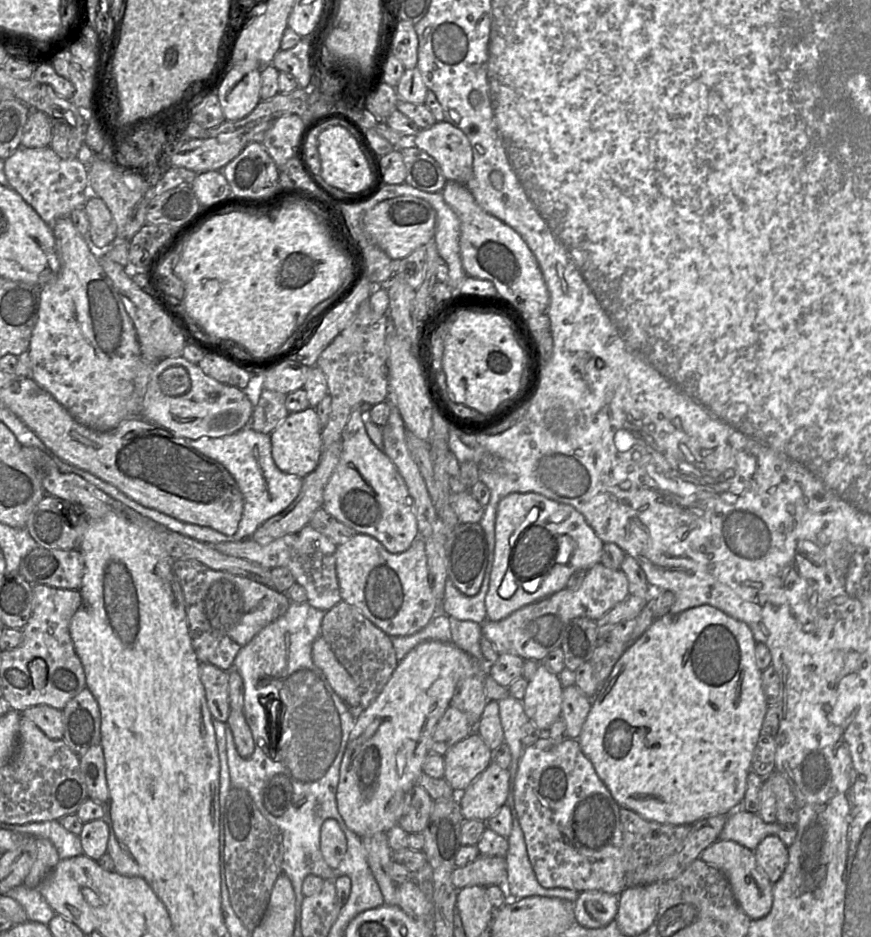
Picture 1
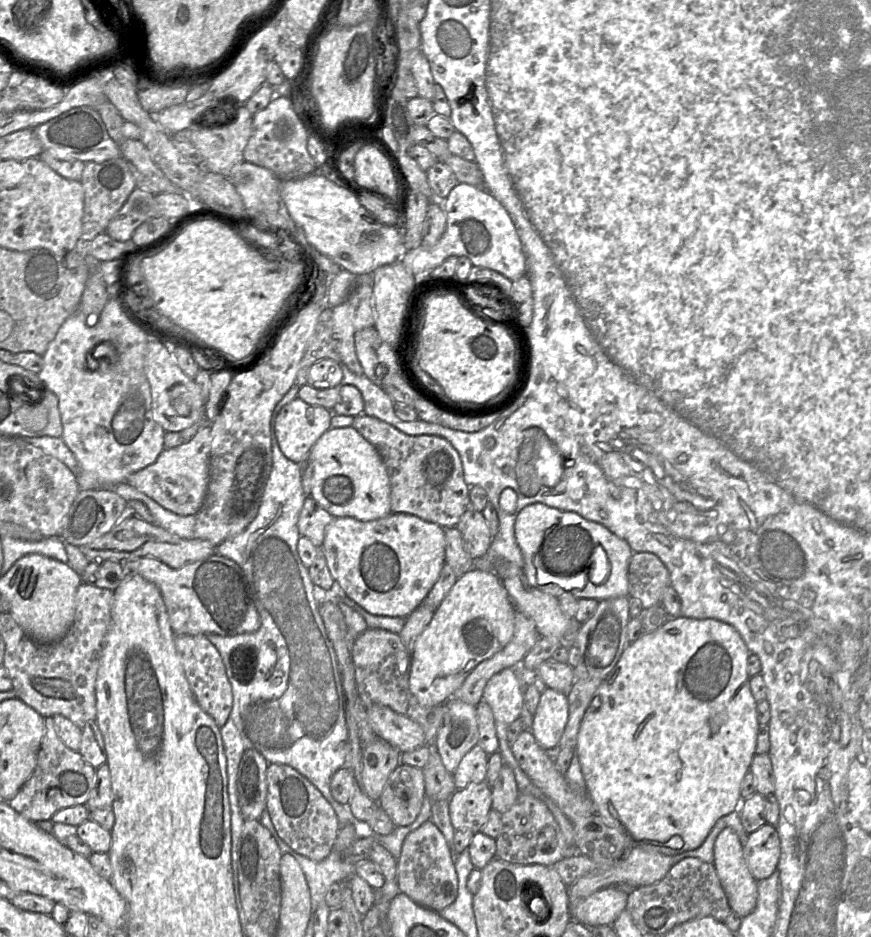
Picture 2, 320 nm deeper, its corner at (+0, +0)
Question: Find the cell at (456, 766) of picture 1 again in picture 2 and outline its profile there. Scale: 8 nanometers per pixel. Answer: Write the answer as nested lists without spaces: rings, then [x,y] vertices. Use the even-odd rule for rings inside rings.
[[[479,744],[464,755],[453,773],[453,780],[457,790],[486,780],[488,757],[489,755]]]

